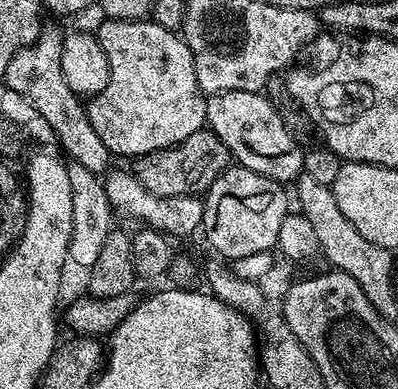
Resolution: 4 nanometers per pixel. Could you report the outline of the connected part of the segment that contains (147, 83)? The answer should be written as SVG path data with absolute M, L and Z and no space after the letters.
M102 19L102 24L95 28L99 46L103 46L103 54L107 54L109 63L109 81L99 95L88 101L89 121L103 138L103 146L114 157L129 156L136 158L175 146L183 142L183 138L191 138L191 134L202 131L205 123L205 98L199 82L195 78L195 62L191 50L185 45L178 33L154 24L152 19L143 20L110 20Z

